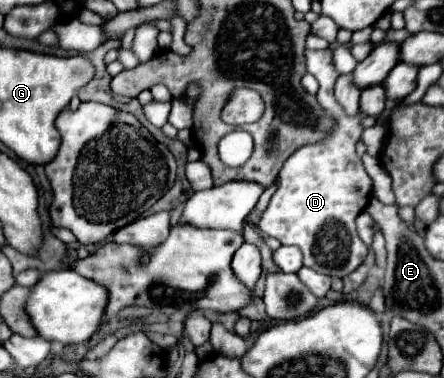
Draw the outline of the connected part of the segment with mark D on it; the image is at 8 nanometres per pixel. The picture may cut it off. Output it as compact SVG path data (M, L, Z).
M306 49L304 55L308 73L320 83L316 99L334 119L334 127L324 139L320 139L320 143L308 143L286 159L278 175L278 189L272 195L258 227L268 237L276 237L282 245L300 247L306 267L330 277L346 277L366 259L368 253L368 247L356 233L354 219L368 205L372 179L366 175L362 161L354 151L362 133L360 117L344 115L334 99L334 83L340 73L334 67L332 51Z

